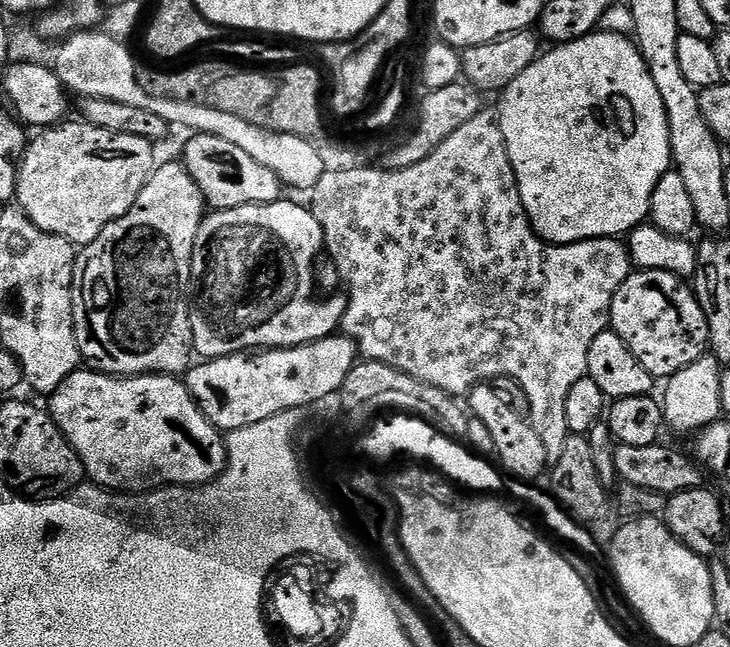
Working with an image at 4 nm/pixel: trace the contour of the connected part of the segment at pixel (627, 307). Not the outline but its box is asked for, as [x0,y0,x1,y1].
[610,269,709,378]

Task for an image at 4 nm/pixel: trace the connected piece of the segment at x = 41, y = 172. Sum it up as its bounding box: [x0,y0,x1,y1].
[15,122,158,246]

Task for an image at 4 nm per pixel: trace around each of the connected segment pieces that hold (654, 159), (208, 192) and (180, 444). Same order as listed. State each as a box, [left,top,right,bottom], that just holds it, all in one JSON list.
[[498,30,673,244],[182,132,281,212],[50,370,228,494]]

